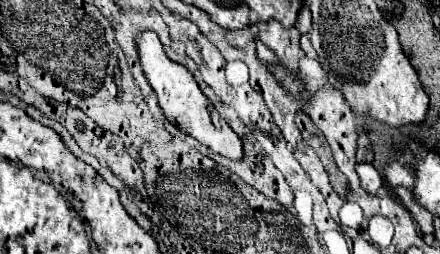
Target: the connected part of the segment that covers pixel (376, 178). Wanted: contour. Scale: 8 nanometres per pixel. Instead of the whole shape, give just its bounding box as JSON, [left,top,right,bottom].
[356,163,382,195]

